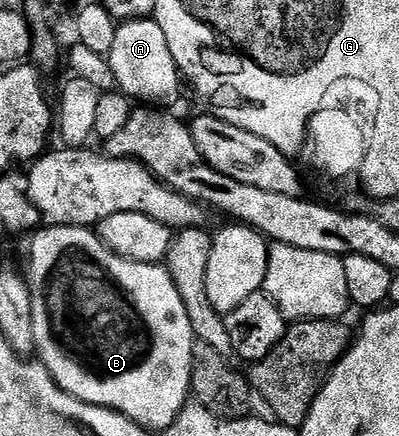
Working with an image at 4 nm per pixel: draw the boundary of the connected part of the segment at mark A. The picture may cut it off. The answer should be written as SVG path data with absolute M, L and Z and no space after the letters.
M154 18L122 21L115 29L109 59L118 91L124 96L151 106L171 106L178 98L181 73L169 42L165 42L165 30Z

